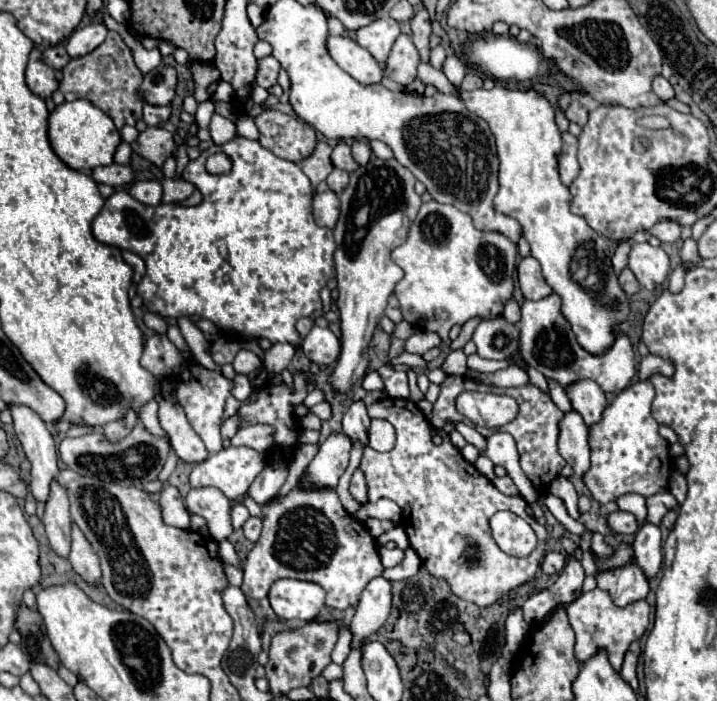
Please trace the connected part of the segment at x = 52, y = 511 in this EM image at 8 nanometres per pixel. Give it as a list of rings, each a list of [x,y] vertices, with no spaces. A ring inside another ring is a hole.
[[[53,481],[53,485],[51,485],[51,497],[45,505],[43,525],[45,525],[51,549],[59,557],[69,557],[69,551],[71,551],[69,499],[67,499],[65,489],[57,481]]]

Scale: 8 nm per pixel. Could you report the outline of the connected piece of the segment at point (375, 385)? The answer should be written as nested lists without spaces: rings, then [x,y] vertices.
[[[367,371],[363,377],[363,389],[365,391],[375,391],[375,389],[383,389],[383,381],[379,377],[377,371]]]

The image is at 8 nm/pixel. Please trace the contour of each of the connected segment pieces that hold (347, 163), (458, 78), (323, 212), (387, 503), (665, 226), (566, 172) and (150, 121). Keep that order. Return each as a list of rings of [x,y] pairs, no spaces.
[[[339,141],[335,145],[335,149],[331,153],[331,161],[333,161],[335,167],[339,167],[343,171],[349,171],[349,173],[353,173],[359,167],[357,161],[353,159],[353,155],[351,155],[351,147],[345,141]]]
[[[455,55],[447,57],[445,63],[443,63],[443,73],[447,75],[447,79],[449,79],[453,85],[459,85],[459,83],[463,81],[465,71],[467,71],[467,69],[465,69],[463,61],[461,61],[459,57],[455,57]]]
[[[333,191],[315,193],[311,209],[313,209],[313,217],[317,225],[333,229],[339,217],[339,197]]]
[[[379,499],[377,503],[363,505],[359,511],[355,511],[355,517],[359,521],[367,521],[371,517],[375,517],[375,519],[387,519],[387,521],[393,521],[395,525],[399,525],[401,523],[401,509],[391,499]]]
[[[659,221],[649,229],[651,235],[655,235],[663,243],[675,243],[681,233],[681,225],[675,221]]]
[[[563,133],[563,155],[559,157],[559,175],[563,185],[571,185],[571,181],[579,173],[577,163],[577,137],[571,133]]]
[[[145,103],[143,107],[143,121],[149,125],[149,127],[159,127],[159,125],[165,125],[171,117],[171,107],[165,105],[165,107],[157,107],[157,105],[149,105]]]

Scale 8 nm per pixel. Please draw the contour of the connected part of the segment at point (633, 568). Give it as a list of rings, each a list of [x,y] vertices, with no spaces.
[[[591,531],[583,533],[581,549],[583,549],[581,565],[583,565],[585,575],[593,575],[597,579],[597,587],[607,591],[611,595],[611,599],[615,601],[615,605],[627,607],[629,603],[635,603],[635,601],[641,601],[647,597],[649,583],[635,563],[607,571],[607,573],[601,573],[595,567],[591,551],[589,551],[591,549]]]

